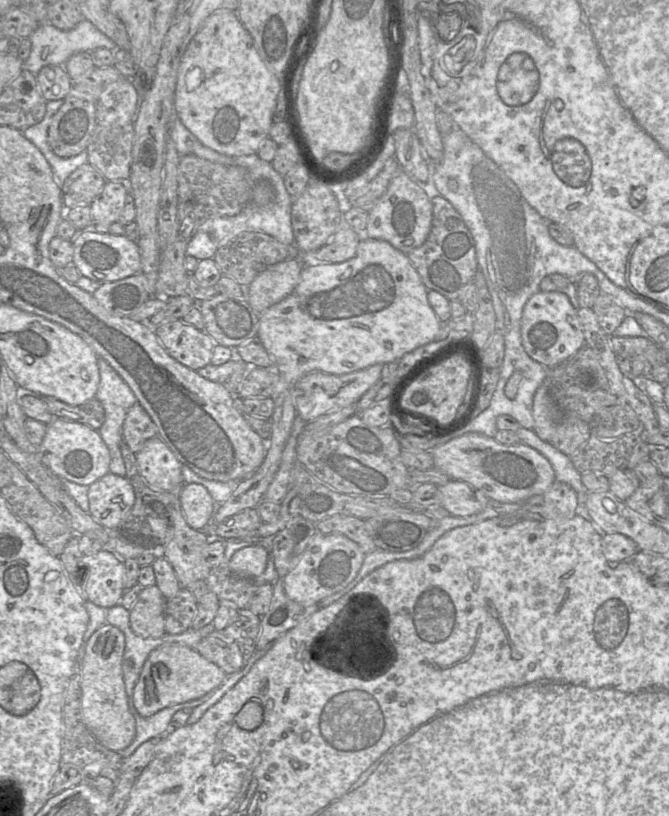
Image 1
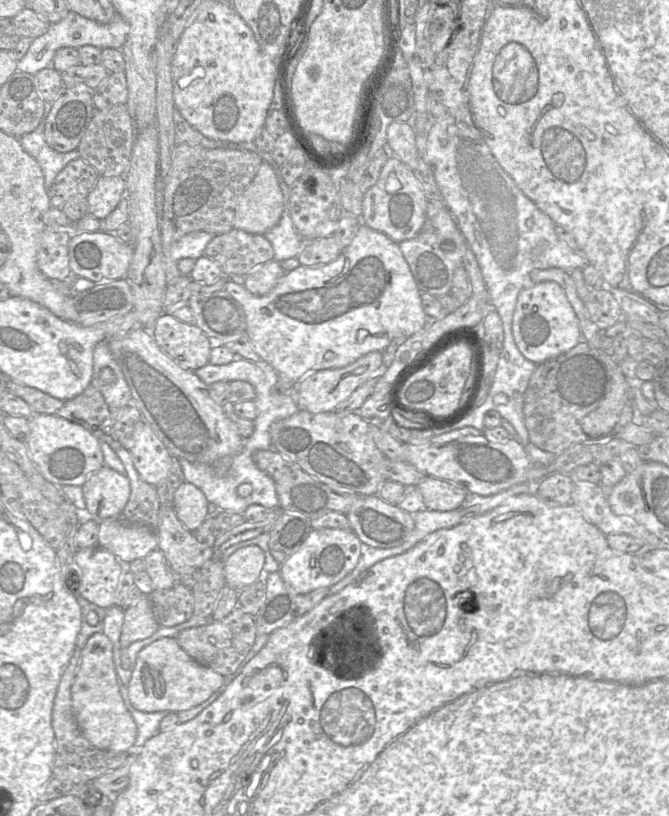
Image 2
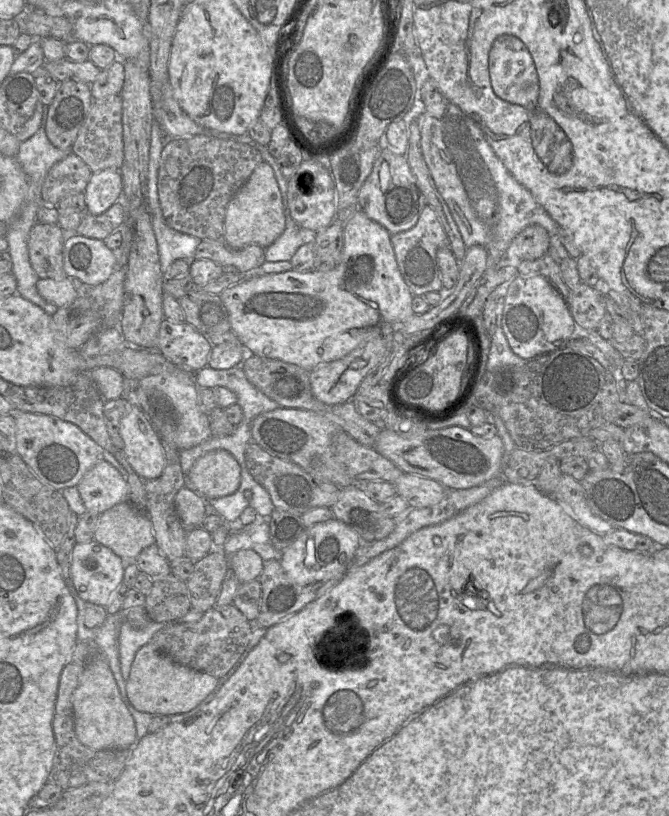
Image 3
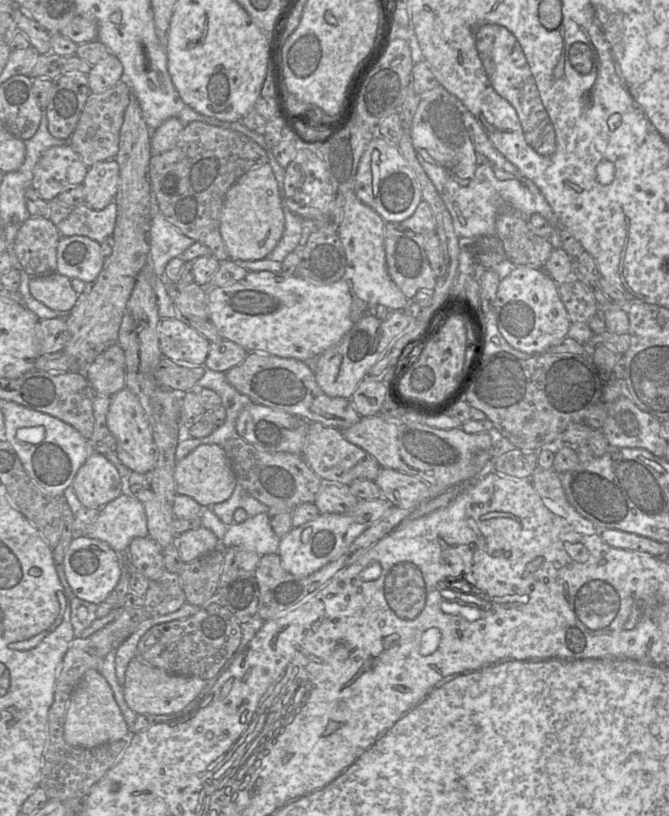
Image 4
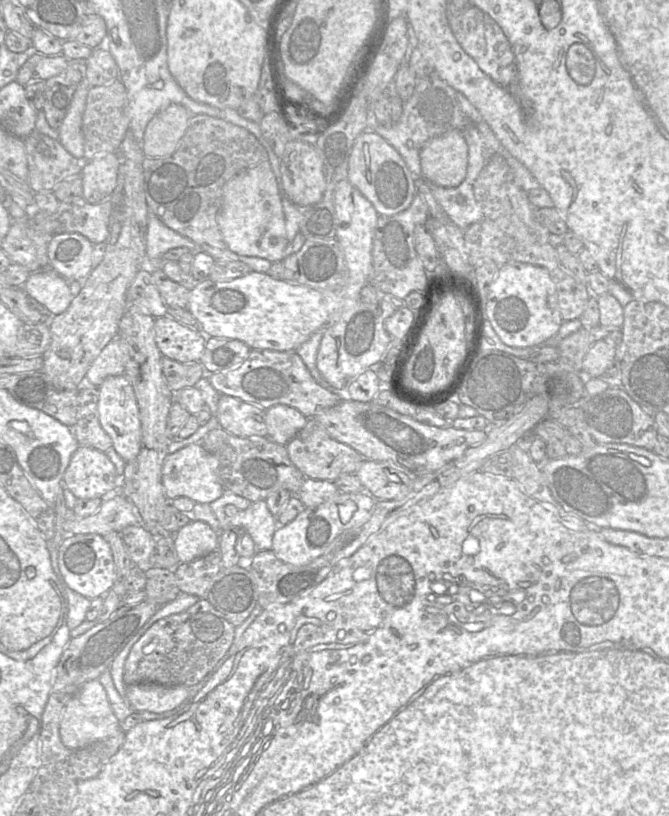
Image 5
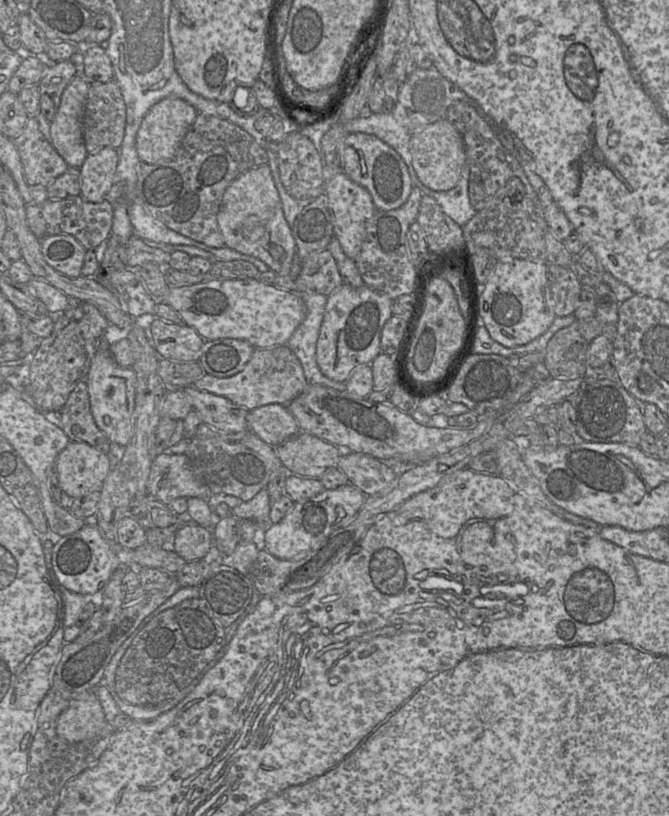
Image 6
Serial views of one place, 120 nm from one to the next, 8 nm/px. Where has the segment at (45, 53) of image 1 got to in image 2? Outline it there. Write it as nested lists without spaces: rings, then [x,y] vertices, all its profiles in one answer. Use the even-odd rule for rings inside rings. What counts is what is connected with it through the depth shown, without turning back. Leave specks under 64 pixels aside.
[[[69,11],[61,21],[50,24],[43,35],[33,39],[26,55],[18,61],[17,71],[33,75],[37,74],[39,71],[52,66],[56,51],[63,47],[79,48],[91,45],[101,50],[105,48],[122,49],[129,31],[130,27],[128,22],[120,15],[116,15],[109,23],[99,23],[73,11]]]

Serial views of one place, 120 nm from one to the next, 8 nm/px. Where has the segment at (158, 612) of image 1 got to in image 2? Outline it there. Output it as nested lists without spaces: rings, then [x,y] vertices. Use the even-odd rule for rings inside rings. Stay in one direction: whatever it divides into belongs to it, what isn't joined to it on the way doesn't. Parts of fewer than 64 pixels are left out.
[[[142,595],[137,602],[124,611],[120,647],[126,649],[133,642],[151,637],[159,627],[148,595]]]

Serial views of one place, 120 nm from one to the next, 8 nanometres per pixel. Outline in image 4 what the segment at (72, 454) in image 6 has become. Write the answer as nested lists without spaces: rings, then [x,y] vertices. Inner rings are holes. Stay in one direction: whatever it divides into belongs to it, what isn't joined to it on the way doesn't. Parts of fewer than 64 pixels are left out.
[[[97,452],[89,454],[71,487],[86,508],[101,509],[122,494],[118,469],[106,455]]]

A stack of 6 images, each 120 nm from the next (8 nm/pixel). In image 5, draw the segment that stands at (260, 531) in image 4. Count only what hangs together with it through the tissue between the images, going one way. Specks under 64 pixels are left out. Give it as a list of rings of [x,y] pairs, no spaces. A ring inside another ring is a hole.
[[[265,500],[253,502],[247,509],[239,510],[232,517],[226,517],[226,529],[243,530],[248,533],[257,551],[272,550],[273,535],[278,526]]]

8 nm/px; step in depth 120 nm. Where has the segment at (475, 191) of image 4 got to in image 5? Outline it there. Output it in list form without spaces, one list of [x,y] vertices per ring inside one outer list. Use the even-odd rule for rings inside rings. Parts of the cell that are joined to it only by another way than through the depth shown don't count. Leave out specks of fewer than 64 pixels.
[[[435,71],[427,77],[416,78],[413,94],[407,101],[403,102],[402,115],[396,124],[392,124],[389,127],[384,127],[380,124],[374,128],[368,128],[367,126],[365,132],[374,132],[384,138],[401,155],[415,181],[415,178],[422,177],[420,166],[420,150],[422,146],[429,139],[440,136],[451,129],[459,130],[468,146],[466,176],[462,183],[455,188],[444,188],[430,181],[427,181],[427,185],[450,220],[461,230],[464,231],[469,225],[483,218],[481,206],[474,197],[473,184],[482,168],[494,154],[499,154],[506,160],[514,173],[516,183],[522,188],[535,208],[554,206],[554,202],[546,189],[538,182],[529,169],[512,156],[500,143],[479,111],[462,93],[443,81]],[[457,196],[465,197],[463,205],[456,202]]]

